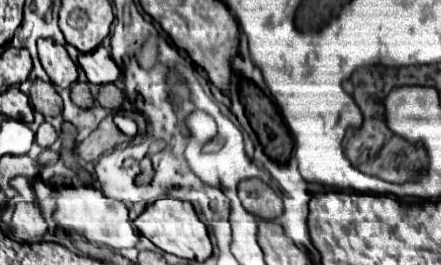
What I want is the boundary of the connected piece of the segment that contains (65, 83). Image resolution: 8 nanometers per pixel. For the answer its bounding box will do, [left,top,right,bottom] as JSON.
[38,38,78,88]

